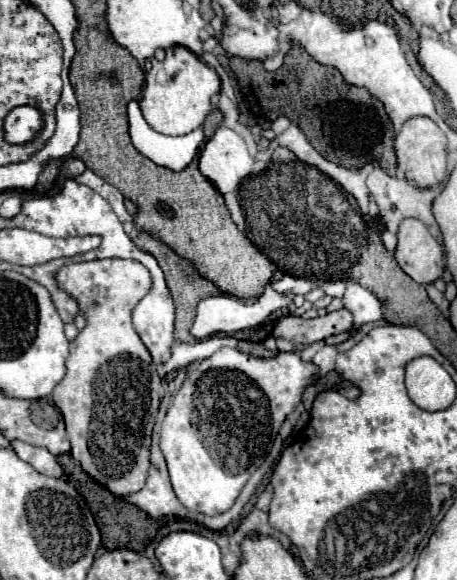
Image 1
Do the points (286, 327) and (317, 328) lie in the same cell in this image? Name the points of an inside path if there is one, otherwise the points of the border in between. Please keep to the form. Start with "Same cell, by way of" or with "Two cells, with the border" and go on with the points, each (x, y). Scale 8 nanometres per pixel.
Same cell, by way of (303, 328)

